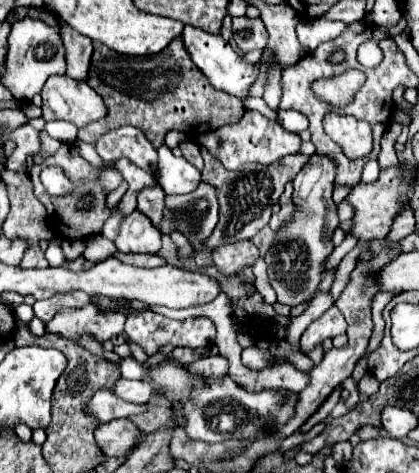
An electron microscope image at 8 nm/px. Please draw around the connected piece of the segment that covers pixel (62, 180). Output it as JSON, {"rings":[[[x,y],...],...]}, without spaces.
{"rings":[[[50,166],[50,168],[42,170],[42,184],[48,190],[48,194],[52,194],[52,196],[64,196],[66,192],[72,192],[74,188],[82,186],[82,182],[68,180],[66,172],[58,166]]]}

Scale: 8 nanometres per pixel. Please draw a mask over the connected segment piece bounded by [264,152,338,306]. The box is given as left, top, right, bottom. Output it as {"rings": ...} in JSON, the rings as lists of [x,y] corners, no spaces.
{"rings":[[[316,152],[310,156],[302,172],[294,178],[294,202],[298,210],[294,214],[294,220],[286,224],[282,230],[278,230],[274,246],[264,256],[268,264],[270,284],[278,294],[278,302],[282,304],[298,306],[300,302],[306,302],[322,280],[322,262],[332,252],[330,236],[338,226],[338,214],[332,202],[334,176],[336,162],[330,160],[330,156],[320,156]]]}

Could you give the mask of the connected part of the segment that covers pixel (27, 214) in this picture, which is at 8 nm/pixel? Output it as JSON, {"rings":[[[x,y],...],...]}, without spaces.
{"rings":[[[4,170],[2,172],[2,180],[8,186],[8,198],[10,198],[10,212],[8,218],[2,224],[2,230],[8,238],[12,236],[20,236],[20,240],[24,240],[28,244],[28,250],[22,258],[22,268],[44,268],[48,266],[44,252],[40,250],[40,242],[48,240],[48,236],[52,236],[52,228],[48,228],[48,216],[46,216],[46,208],[44,204],[32,194],[32,182],[28,178],[26,172],[12,172],[12,170]]]}

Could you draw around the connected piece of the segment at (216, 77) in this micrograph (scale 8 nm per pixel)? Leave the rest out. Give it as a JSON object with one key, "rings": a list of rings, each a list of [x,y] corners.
{"rings":[[[184,26],[182,34],[180,34],[192,62],[208,76],[210,84],[218,90],[224,90],[224,92],[230,92],[238,98],[244,98],[248,96],[248,88],[252,86],[252,82],[256,80],[256,74],[258,74],[258,66],[256,64],[248,64],[244,62],[236,52],[234,48],[220,36],[220,34],[208,34],[200,28],[192,28],[192,26]]]}

